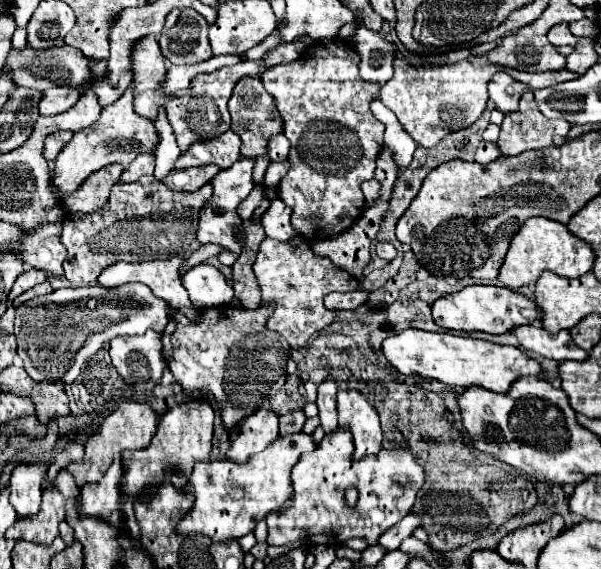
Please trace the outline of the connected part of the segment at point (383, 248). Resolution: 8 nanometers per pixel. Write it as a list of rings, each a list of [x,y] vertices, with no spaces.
[[[378,242],[374,250],[376,250],[376,254],[378,254],[382,260],[388,260],[388,262],[390,262],[390,260],[396,258],[396,248],[394,248],[390,242]]]

